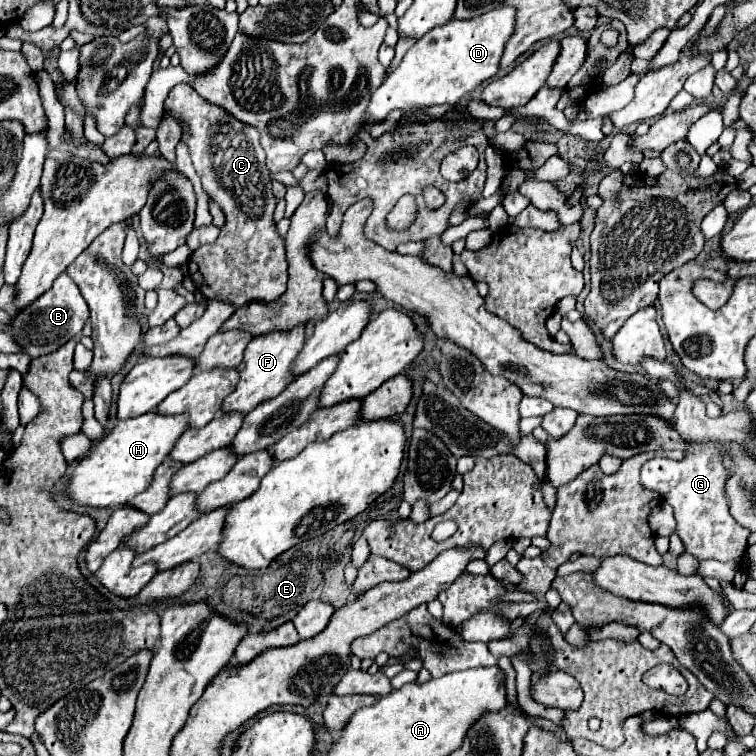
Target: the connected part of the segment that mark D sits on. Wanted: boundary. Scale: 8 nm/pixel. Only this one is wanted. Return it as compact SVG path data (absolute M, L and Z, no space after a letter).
M494 8L474 20L450 20L444 26L432 28L418 40L402 58L400 66L386 76L382 86L372 94L366 126L384 120L392 110L400 110L402 116L414 116L416 108L454 104L476 90L484 80L492 78L500 70L502 48L514 34L516 8Z

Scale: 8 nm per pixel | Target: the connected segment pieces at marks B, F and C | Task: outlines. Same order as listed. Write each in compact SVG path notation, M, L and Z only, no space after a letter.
M60 274L52 284L52 288L46 290L38 300L34 300L34 304L20 308L12 318L12 322L4 326L4 330L30 358L38 358L58 350L70 338L78 336L86 320L88 320L88 304L84 302L78 286L66 274Z
M300 324L298 328L294 328L294 332L270 332L266 336L256 336L248 344L244 352L244 360L238 366L240 382L236 390L226 398L222 410L224 412L250 412L262 400L268 400L270 396L278 396L294 380L294 376L290 376L290 364L294 362L294 356L302 352L302 344L306 344L306 338L308 338L306 332L308 332L308 324Z
M184 82L170 90L164 100L164 110L178 124L186 124L180 142L190 150L204 192L226 216L218 240L192 252L188 262L190 278L206 298L222 298L236 308L254 300L276 300L286 292L288 282L286 244L274 224L277 200L272 192L270 170L266 168L266 154L262 152L258 130L234 120L230 112L210 104Z

